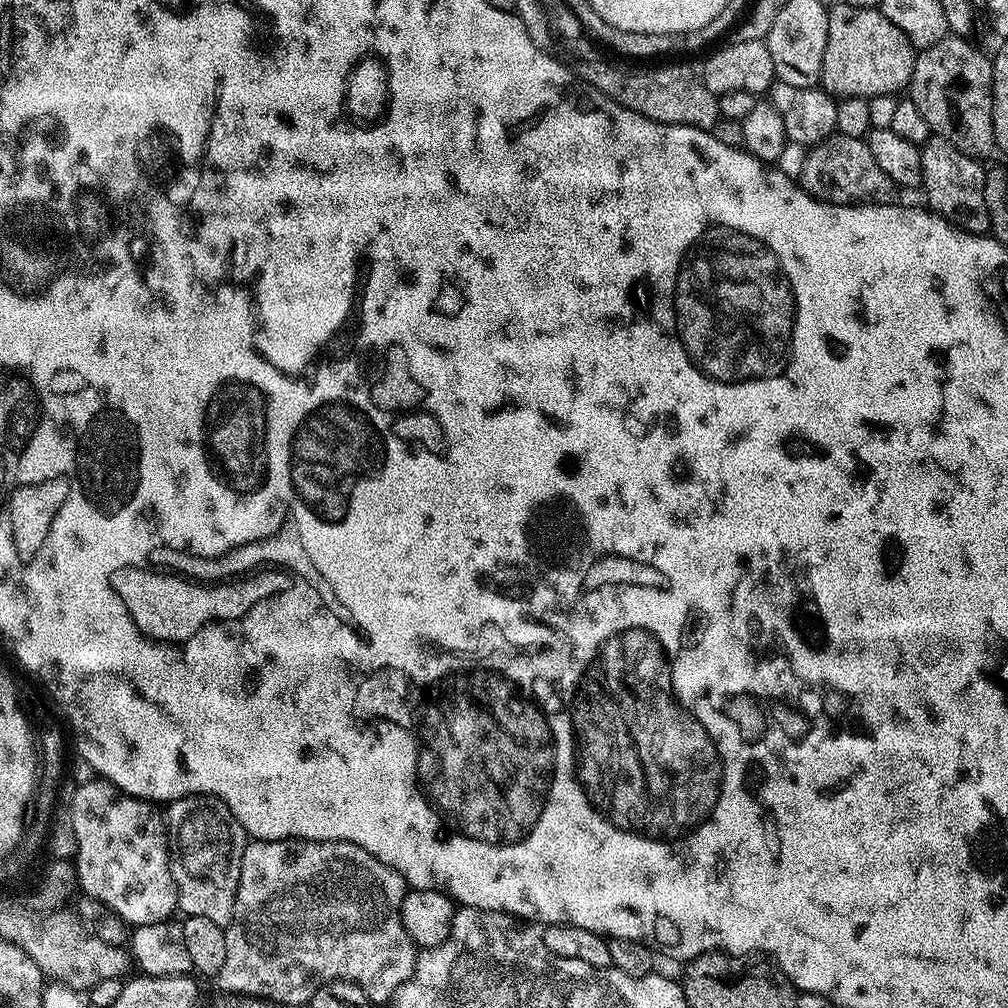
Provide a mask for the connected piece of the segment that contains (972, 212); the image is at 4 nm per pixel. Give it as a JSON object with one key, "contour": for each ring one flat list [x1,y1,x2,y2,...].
{"contour":[[933,135,922,145,920,157,924,179,922,193,928,199,927,207,961,232,970,232,973,236,985,235,989,231,988,211,984,201,985,165,980,165,983,163,975,156,962,154,962,150,938,135]]}

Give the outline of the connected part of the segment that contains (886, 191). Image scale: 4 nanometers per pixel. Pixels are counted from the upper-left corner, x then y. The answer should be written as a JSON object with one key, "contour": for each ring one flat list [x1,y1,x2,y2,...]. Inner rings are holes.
{"contour":[[839,134,808,148,806,166,802,166,798,183,824,204,890,204,895,197,892,195,898,192,896,183,874,162,874,154,870,154,864,140]]}

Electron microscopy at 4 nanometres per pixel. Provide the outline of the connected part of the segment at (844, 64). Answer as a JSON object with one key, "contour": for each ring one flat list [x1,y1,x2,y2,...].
{"contour":[[840,2,828,8,828,37,819,87,837,98,900,94,907,89,917,55,906,34,881,14,879,7,859,8]]}

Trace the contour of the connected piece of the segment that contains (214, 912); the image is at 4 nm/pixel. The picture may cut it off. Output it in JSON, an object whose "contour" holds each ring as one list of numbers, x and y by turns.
{"contour":[[193,794,167,805,166,831,168,834,168,855,172,866,172,877,176,883,176,902,184,916,210,918,218,926,227,929,232,923,234,902,238,894,238,878,242,874,242,854,246,843,246,833,238,818,219,796]]}

